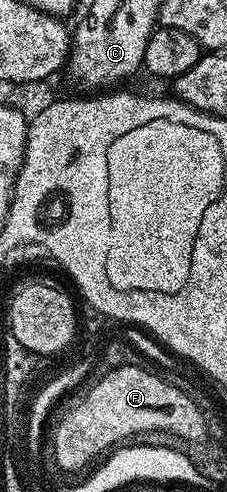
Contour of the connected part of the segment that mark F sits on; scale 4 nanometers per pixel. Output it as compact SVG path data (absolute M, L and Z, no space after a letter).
M144 365L124 366L107 372L107 376L94 381L94 386L86 392L85 399L74 410L69 410L62 416L61 423L53 434L53 458L57 461L55 466L58 471L81 470L92 458L100 459L106 452L128 443L129 438L137 432L163 432L175 436L181 442L192 443L200 442L206 437L207 423L203 412L195 404L192 393L188 389L180 390L175 383L145 369Z

